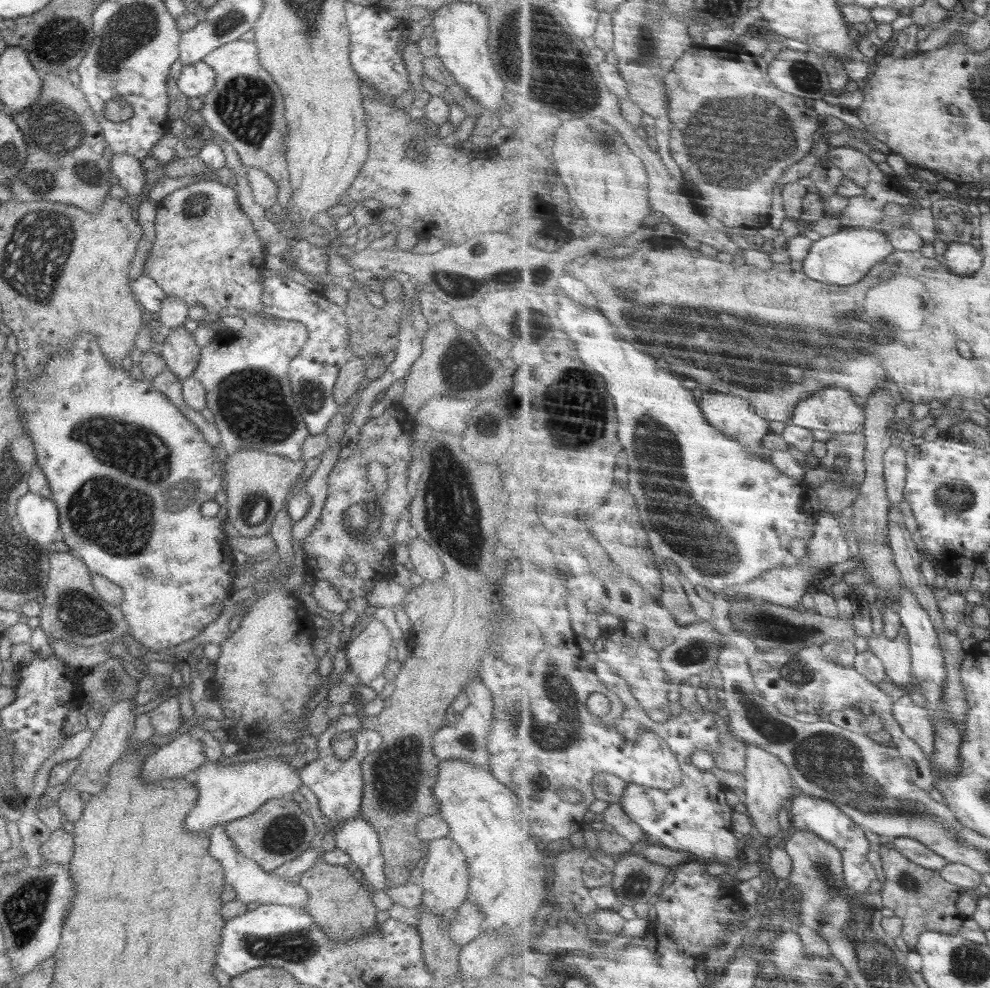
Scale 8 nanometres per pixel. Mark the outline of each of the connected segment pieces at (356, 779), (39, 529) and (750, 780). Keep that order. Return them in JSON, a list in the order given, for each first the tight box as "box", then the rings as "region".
[{"box":[297,714,364,826],"region":[[[343,714],[330,721],[326,732],[318,736],[318,757],[307,762],[297,773],[304,785],[316,795],[323,816],[327,816],[335,826],[342,821],[361,816],[361,796],[363,795],[363,776],[361,762],[364,758],[354,758],[354,762],[340,760],[334,755],[331,747],[332,738],[343,732],[362,731],[362,722],[356,714]]]},{"box":[16,491,62,544],"region":[[[28,491],[20,497],[16,514],[26,536],[38,544],[50,544],[62,536],[58,509],[51,498]]]},{"box":[742,745,799,845],"region":[[[749,745],[747,754],[747,767],[744,772],[746,785],[742,790],[742,798],[750,814],[752,824],[760,832],[770,839],[772,845],[779,842],[783,835],[782,826],[780,826],[780,812],[782,806],[789,808],[792,800],[799,794],[796,782],[791,776],[790,767],[776,754],[758,745]]]}]

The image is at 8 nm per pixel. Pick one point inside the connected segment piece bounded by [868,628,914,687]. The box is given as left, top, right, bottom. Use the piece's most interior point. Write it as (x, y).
(896, 654)

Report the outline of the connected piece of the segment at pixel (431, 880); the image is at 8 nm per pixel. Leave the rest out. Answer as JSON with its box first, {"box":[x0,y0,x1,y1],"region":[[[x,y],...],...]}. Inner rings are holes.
{"box":[418,838,470,917],"region":[[[437,838],[426,843],[427,858],[418,885],[423,890],[421,902],[434,914],[450,917],[468,898],[470,875],[466,855],[451,838]]]}

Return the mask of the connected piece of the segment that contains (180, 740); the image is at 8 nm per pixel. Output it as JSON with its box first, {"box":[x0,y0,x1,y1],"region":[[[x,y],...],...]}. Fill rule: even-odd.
{"box":[141,733,206,783],"region":[[[185,733],[175,737],[166,746],[156,748],[152,754],[147,754],[141,768],[141,775],[147,783],[153,783],[164,779],[177,779],[185,777],[188,773],[198,768],[206,761],[204,750],[200,746],[200,740],[194,740],[190,734]]]}

